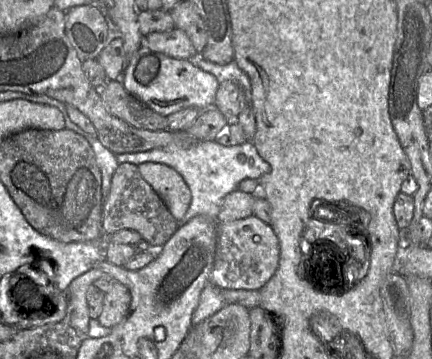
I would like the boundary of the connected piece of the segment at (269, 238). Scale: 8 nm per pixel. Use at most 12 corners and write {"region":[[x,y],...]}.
{"region":[[217,223],[209,281],[260,290],[279,262],[271,224]]}

